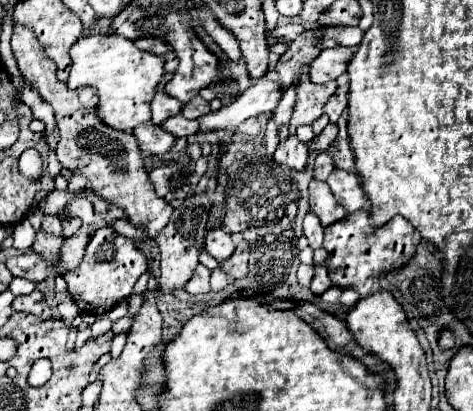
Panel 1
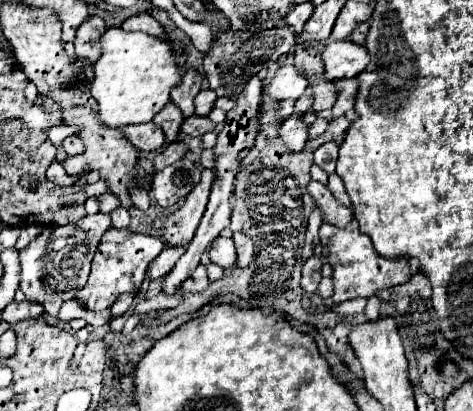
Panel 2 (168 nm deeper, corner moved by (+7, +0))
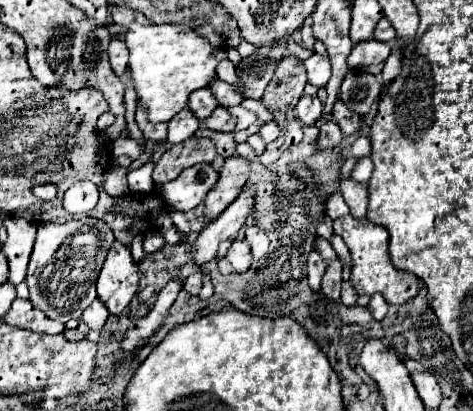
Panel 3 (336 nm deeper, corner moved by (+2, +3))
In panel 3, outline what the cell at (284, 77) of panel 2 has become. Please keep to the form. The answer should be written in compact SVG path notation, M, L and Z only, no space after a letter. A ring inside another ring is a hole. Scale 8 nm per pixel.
M313 54L311 58L303 60L305 70L307 70L307 78L311 84L315 86L325 86L331 78L331 60L327 56L321 54Z

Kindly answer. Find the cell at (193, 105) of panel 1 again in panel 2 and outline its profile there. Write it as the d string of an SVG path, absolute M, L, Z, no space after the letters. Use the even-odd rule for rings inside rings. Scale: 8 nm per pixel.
M212 89L200 91L200 93L196 95L196 99L194 99L194 107L196 107L194 115L208 115L210 109L212 109L212 105L214 105L214 101L216 101L216 97L218 97L218 95L216 95Z

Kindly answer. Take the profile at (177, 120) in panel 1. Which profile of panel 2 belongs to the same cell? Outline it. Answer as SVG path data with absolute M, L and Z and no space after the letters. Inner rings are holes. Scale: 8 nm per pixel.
M198 115L186 117L180 125L180 133L186 133L190 137L200 137L212 129L214 129L214 123L208 117L198 117Z

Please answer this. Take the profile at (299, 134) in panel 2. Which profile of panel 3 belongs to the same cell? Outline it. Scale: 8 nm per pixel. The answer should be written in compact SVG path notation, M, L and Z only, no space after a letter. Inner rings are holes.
M301 96L299 104L297 104L299 120L309 126L317 122L317 118L321 116L321 110L323 110L323 104L321 104L319 96Z

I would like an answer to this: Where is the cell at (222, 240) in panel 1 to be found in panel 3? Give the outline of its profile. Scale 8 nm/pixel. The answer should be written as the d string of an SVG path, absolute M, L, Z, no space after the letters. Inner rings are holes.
M235 240L225 254L225 260L235 268L235 272L247 272L251 266L251 248L243 240Z

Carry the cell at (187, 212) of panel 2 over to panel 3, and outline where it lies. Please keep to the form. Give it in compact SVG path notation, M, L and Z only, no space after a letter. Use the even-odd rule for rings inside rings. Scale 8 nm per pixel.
M233 154L225 160L217 188L209 192L205 200L205 212L211 218L217 218L241 192L249 178L249 160L241 158L239 154Z

